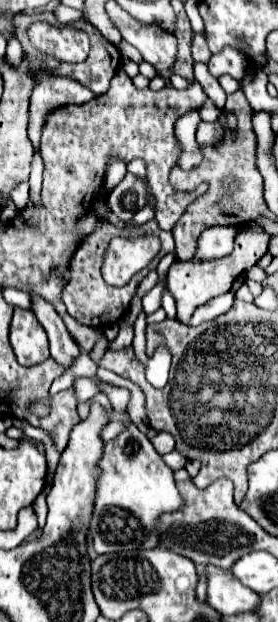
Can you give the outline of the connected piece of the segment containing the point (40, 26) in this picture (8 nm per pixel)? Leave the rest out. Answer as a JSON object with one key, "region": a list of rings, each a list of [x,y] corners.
{"region":[[[35,22],[29,26],[27,36],[39,52],[61,62],[81,62],[89,54],[87,32],[71,26],[49,26],[45,22]]]}

